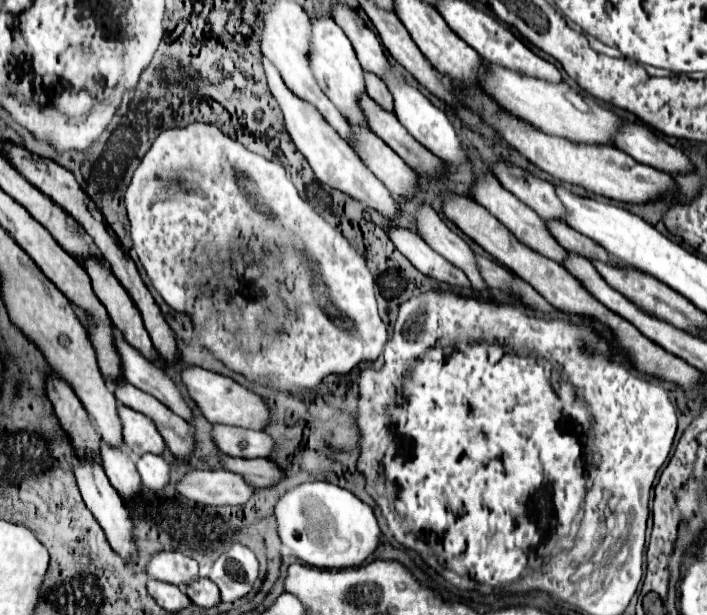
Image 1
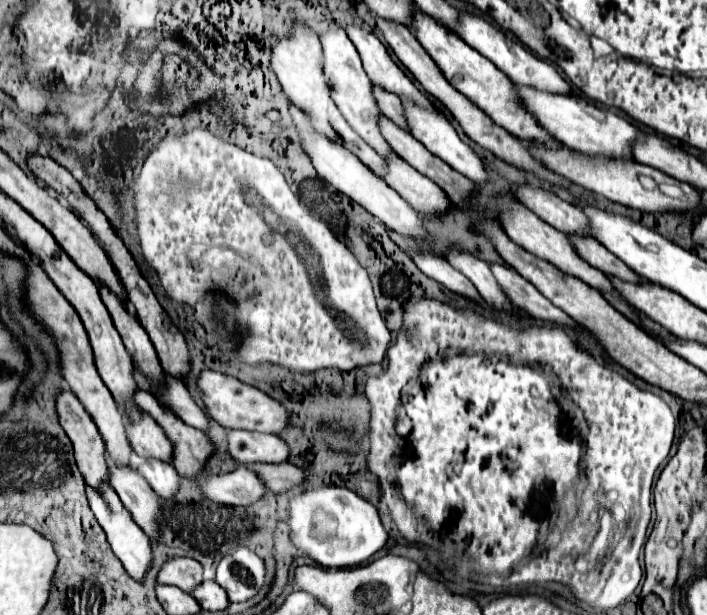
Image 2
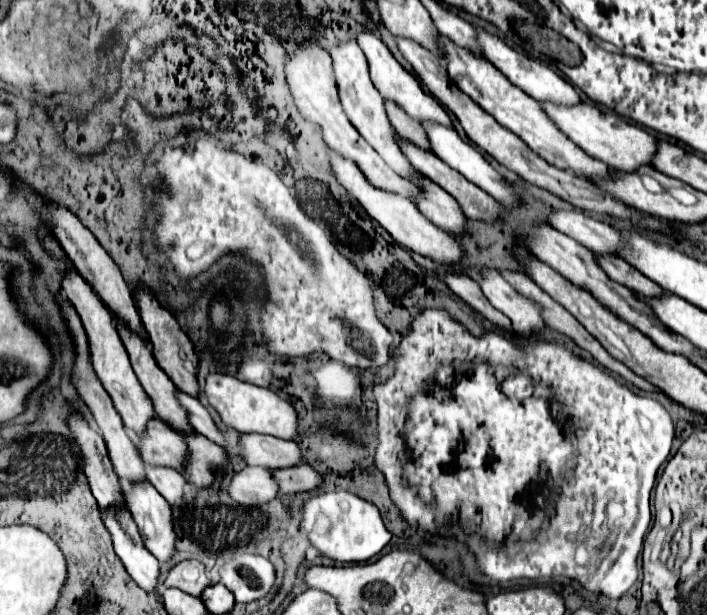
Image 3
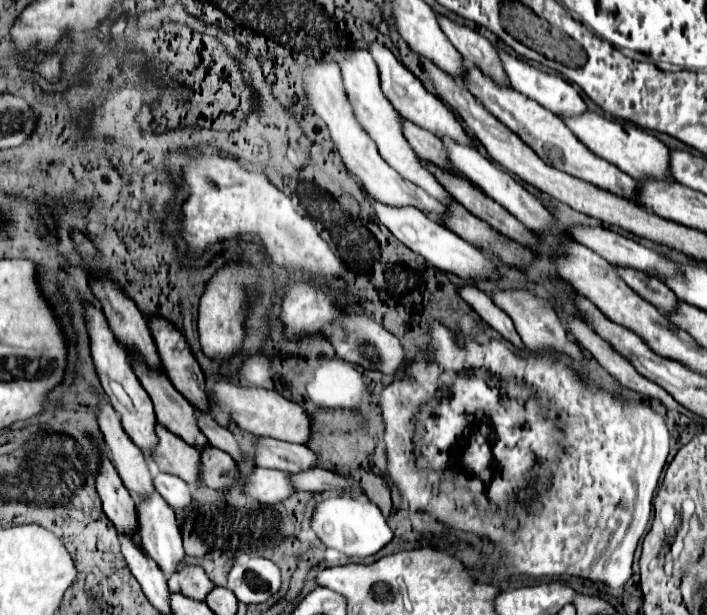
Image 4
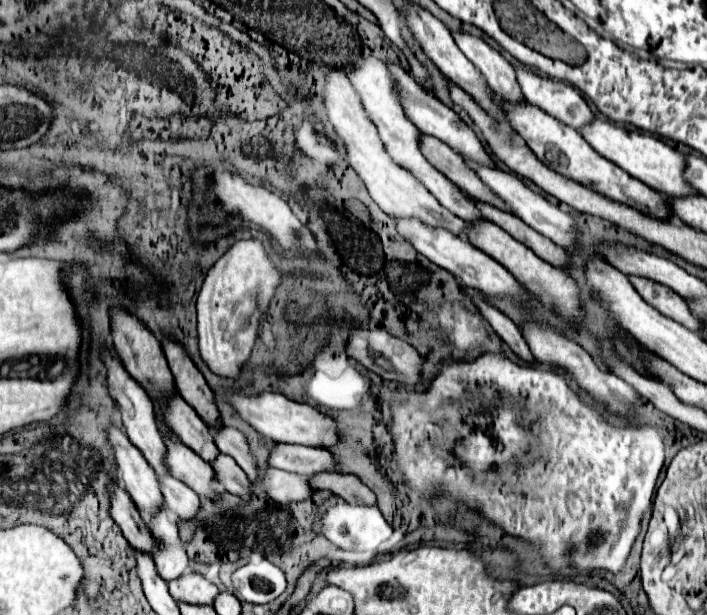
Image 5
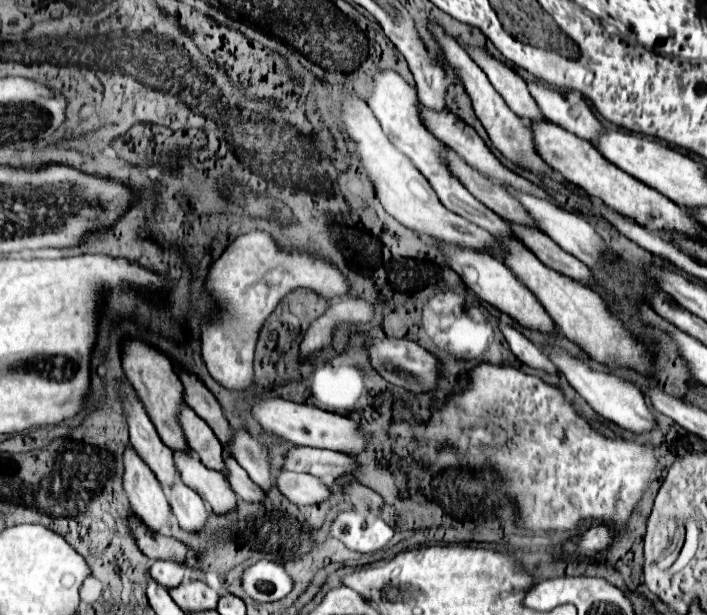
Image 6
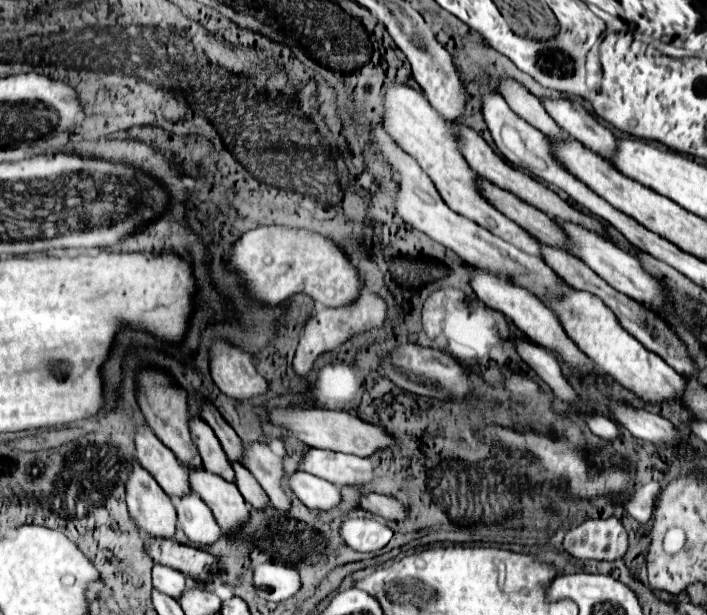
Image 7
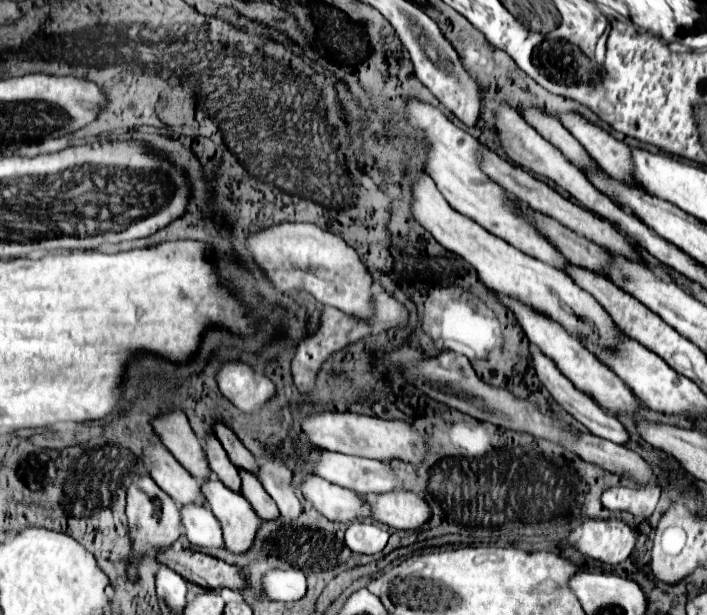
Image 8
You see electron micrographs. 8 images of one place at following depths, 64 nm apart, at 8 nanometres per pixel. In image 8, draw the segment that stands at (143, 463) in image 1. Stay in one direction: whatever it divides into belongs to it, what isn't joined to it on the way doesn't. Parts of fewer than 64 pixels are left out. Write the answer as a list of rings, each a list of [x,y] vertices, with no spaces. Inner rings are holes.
[[[184,506],[180,508],[184,534],[190,544],[198,548],[224,548],[222,528],[214,518],[210,508],[204,506]]]

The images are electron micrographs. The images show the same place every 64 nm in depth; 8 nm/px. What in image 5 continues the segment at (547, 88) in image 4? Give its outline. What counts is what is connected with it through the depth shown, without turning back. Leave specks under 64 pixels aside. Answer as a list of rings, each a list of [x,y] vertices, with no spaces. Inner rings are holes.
[[[516,70],[526,100],[574,130],[582,130],[594,120],[592,110],[576,88],[552,78],[536,76],[530,70]]]

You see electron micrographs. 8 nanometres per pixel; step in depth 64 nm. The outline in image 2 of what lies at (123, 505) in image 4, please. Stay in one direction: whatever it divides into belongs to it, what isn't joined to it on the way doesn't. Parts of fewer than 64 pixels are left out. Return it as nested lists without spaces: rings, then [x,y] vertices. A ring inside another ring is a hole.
[[[60,392],[58,394],[58,416],[60,416],[60,426],[64,428],[64,432],[72,440],[76,464],[78,464],[86,484],[90,488],[94,488],[96,492],[100,492],[100,486],[104,482],[110,482],[110,474],[108,474],[108,464],[106,464],[106,446],[104,446],[104,440],[102,440],[96,424],[92,422],[92,418],[88,416],[84,406],[80,404],[80,400],[72,392]]]

